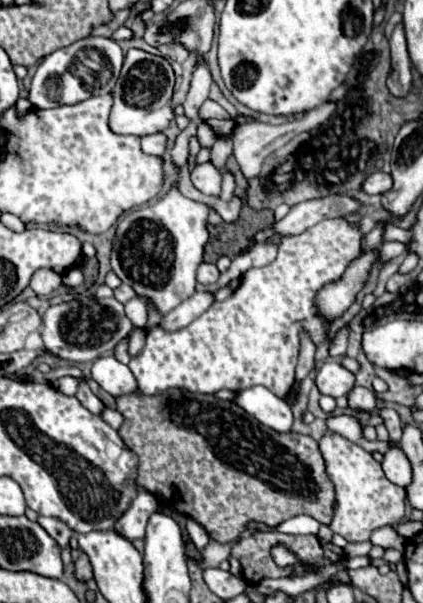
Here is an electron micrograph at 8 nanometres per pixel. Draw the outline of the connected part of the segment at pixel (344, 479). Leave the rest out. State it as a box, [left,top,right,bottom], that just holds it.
[319,433,407,543]

